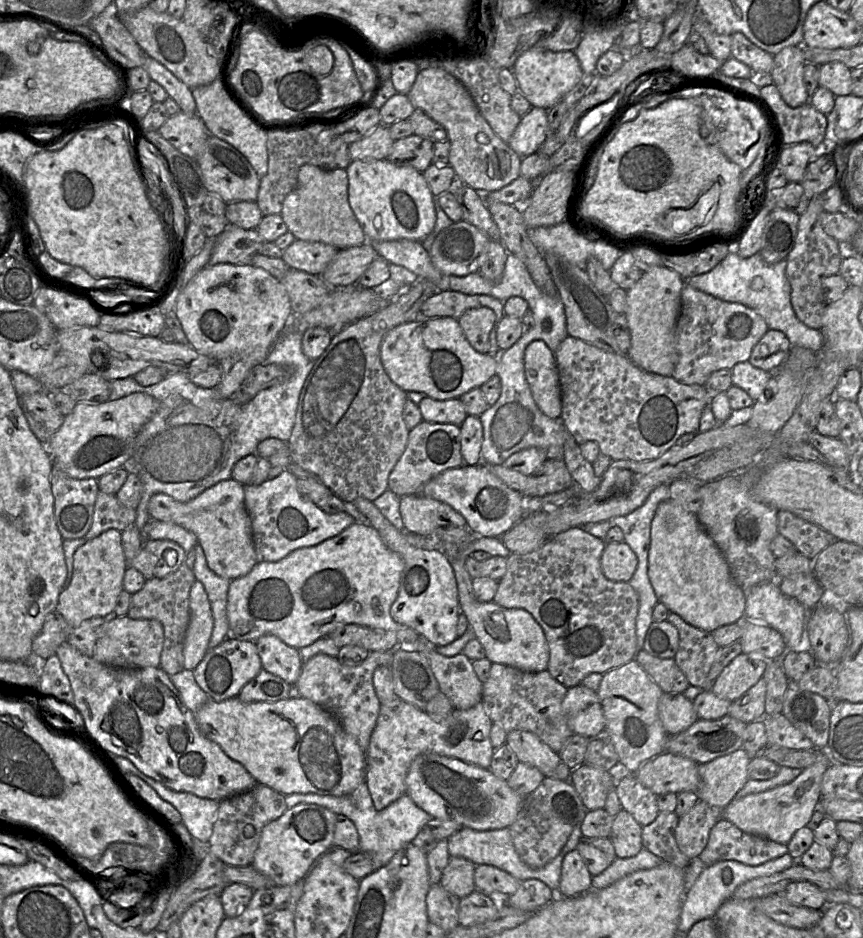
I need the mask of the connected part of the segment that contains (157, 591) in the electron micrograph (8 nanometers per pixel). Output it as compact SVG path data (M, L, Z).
M184 563L173 573L146 580L144 586L131 596L127 616L132 619L152 619L159 621L164 630L164 643L160 657L160 668L168 675L184 670L183 647L190 622L189 595L195 582L195 574Z

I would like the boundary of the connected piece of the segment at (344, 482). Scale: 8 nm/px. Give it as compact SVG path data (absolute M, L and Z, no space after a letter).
M418 279L410 287L406 287L400 295L398 295L395 298L390 298L390 300L393 302L390 303L387 307L379 310L378 312L368 317L353 322L345 326L341 330L333 332L330 344L325 349L323 354L317 360L314 361L313 368L311 369L309 375L307 376L303 384L303 387L299 395L295 423L292 429L291 436L287 441L290 463L294 463L301 467L303 470L314 474L323 485L330 489L332 494L336 495L336 497L341 499L343 502L353 503L353 501L357 498L365 498L373 502L381 494L388 490L389 475L406 448L408 434L410 430L407 428L403 418L404 404L407 399L406 392L399 388L395 383L393 383L387 375L387 373L385 372L380 357L380 345L383 340L383 337L389 330L400 324L418 319L420 315L421 305L427 298L429 298L436 292L441 291L437 290L435 284L428 280Z

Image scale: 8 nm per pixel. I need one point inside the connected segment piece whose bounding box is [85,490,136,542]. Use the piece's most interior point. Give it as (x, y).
(109, 513)

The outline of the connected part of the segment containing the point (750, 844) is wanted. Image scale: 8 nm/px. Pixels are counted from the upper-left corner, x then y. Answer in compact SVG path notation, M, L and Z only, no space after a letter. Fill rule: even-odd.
M720 818L710 830L708 842L699 859L704 866L726 860L759 866L786 853L786 844L748 834L730 821Z

